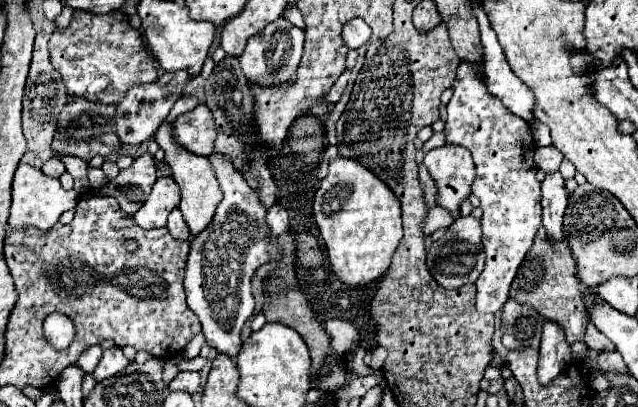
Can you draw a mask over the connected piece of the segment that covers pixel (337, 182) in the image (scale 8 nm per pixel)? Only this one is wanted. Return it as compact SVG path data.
M336 156L328 176L314 194L314 220L326 242L332 272L346 286L362 286L378 280L390 266L392 254L402 240L400 202L368 168L356 160Z

